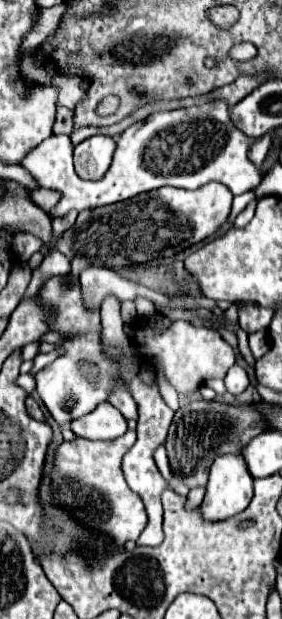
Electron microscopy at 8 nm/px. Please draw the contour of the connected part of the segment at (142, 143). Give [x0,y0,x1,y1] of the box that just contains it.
[19,101,263,217]

